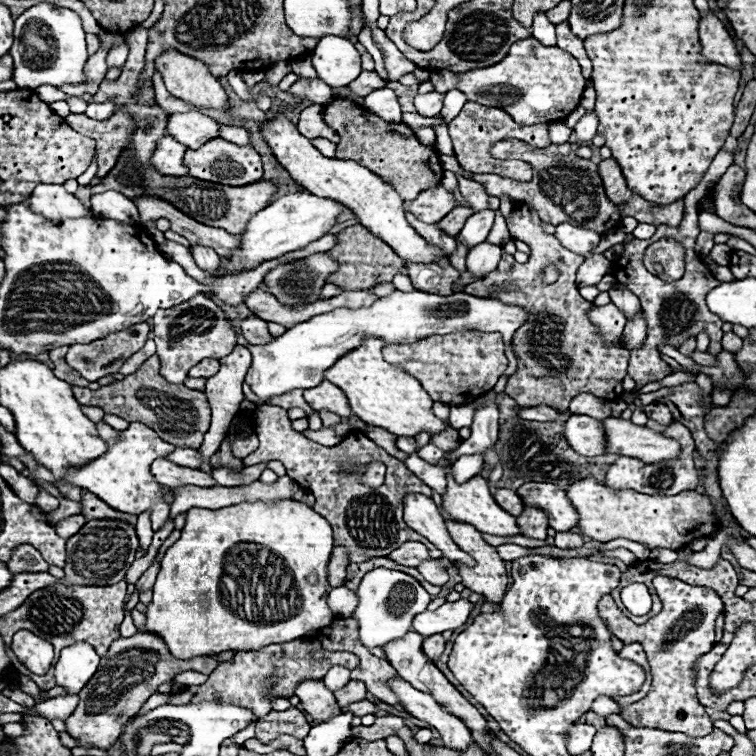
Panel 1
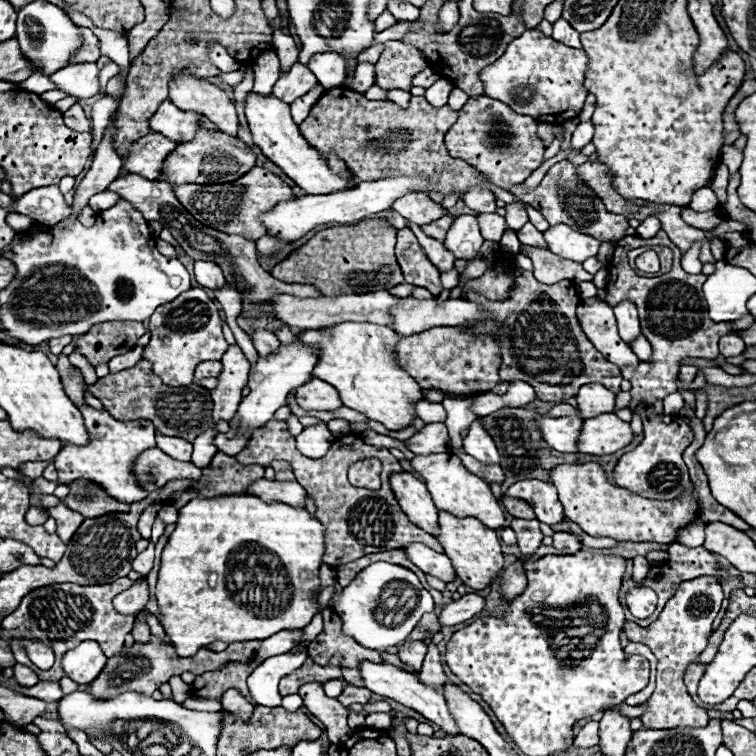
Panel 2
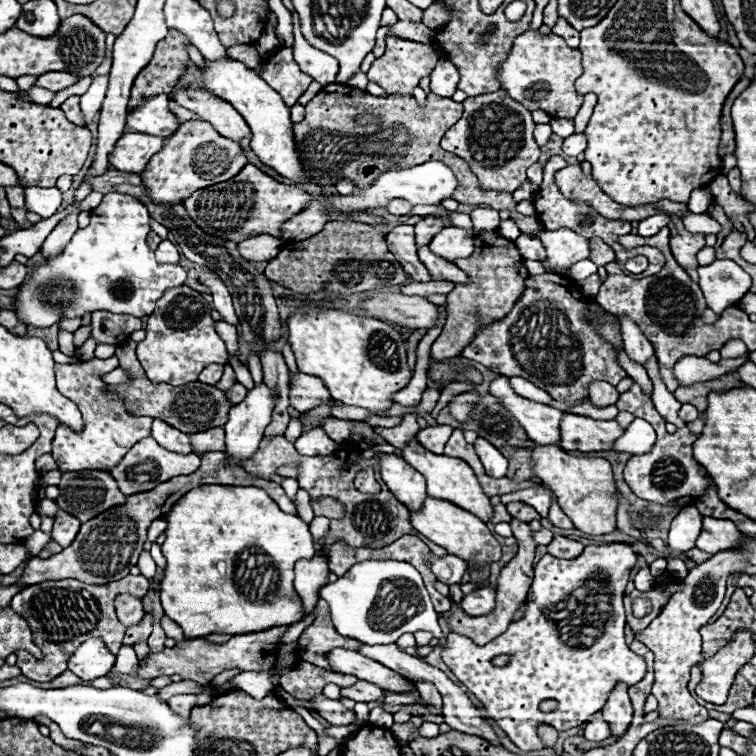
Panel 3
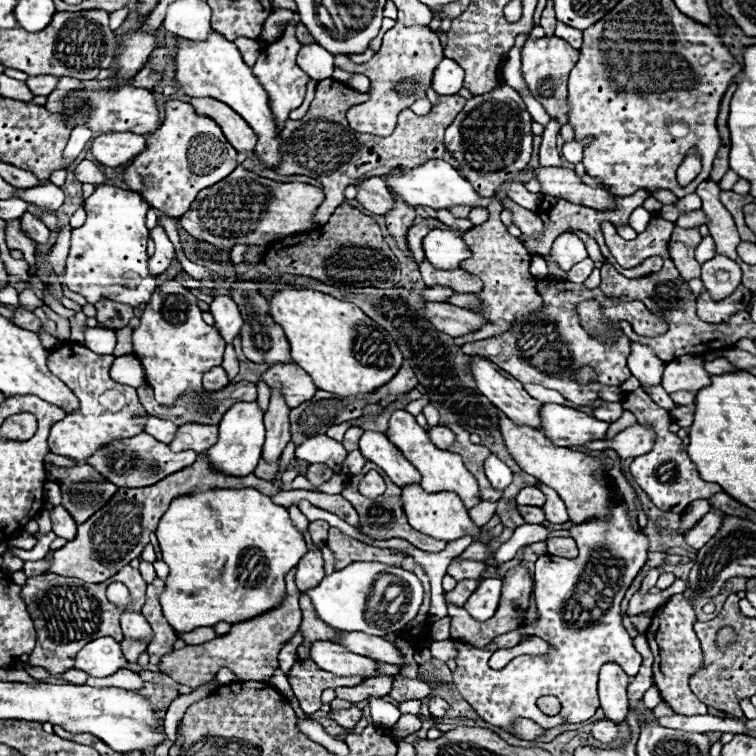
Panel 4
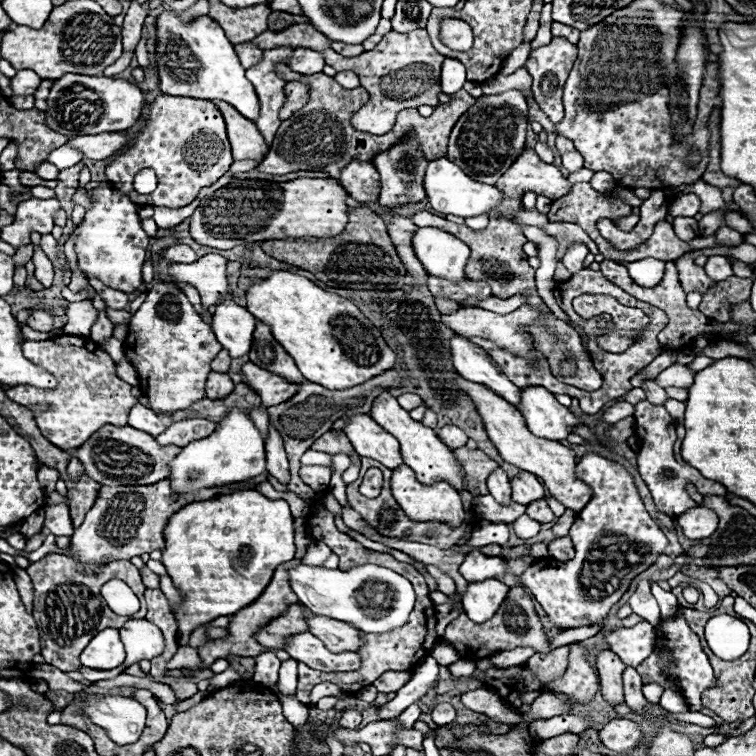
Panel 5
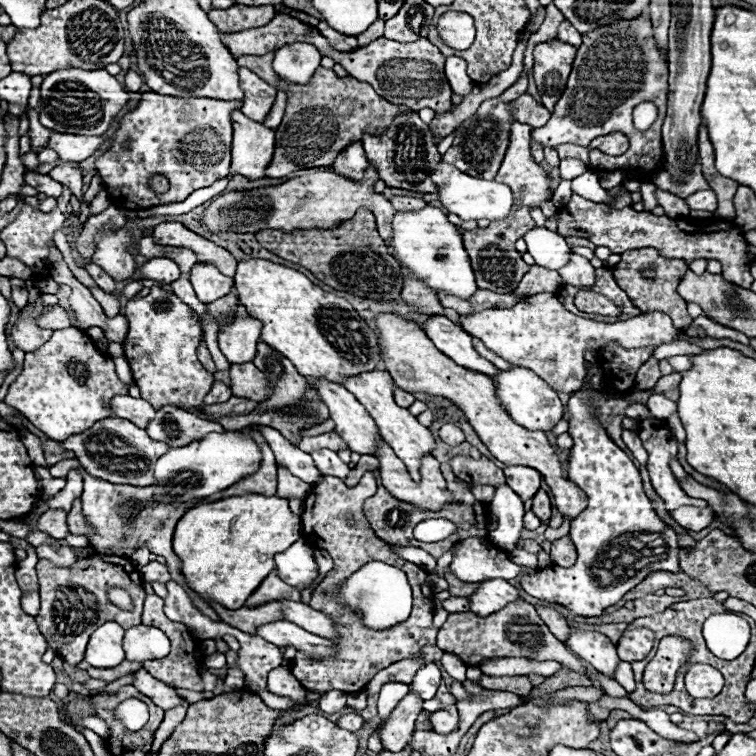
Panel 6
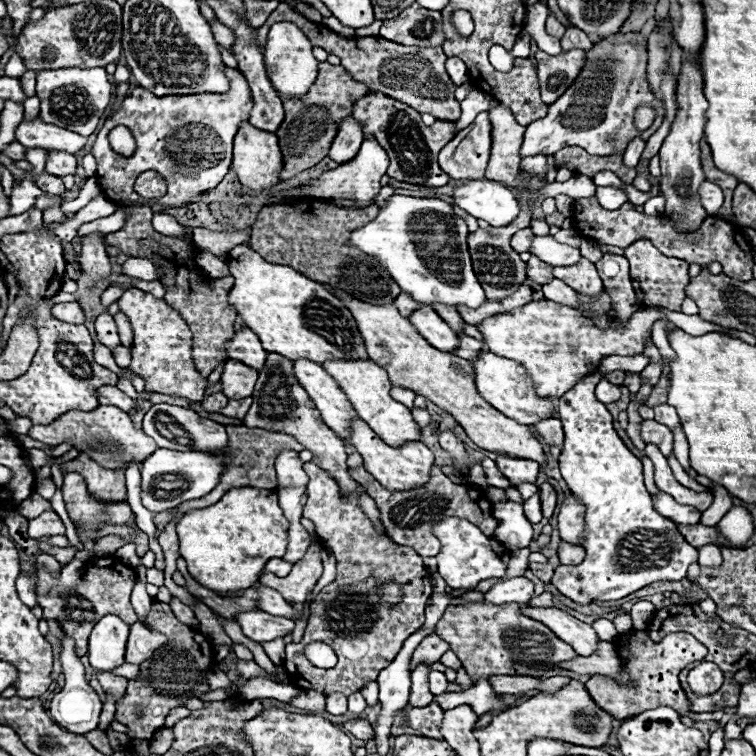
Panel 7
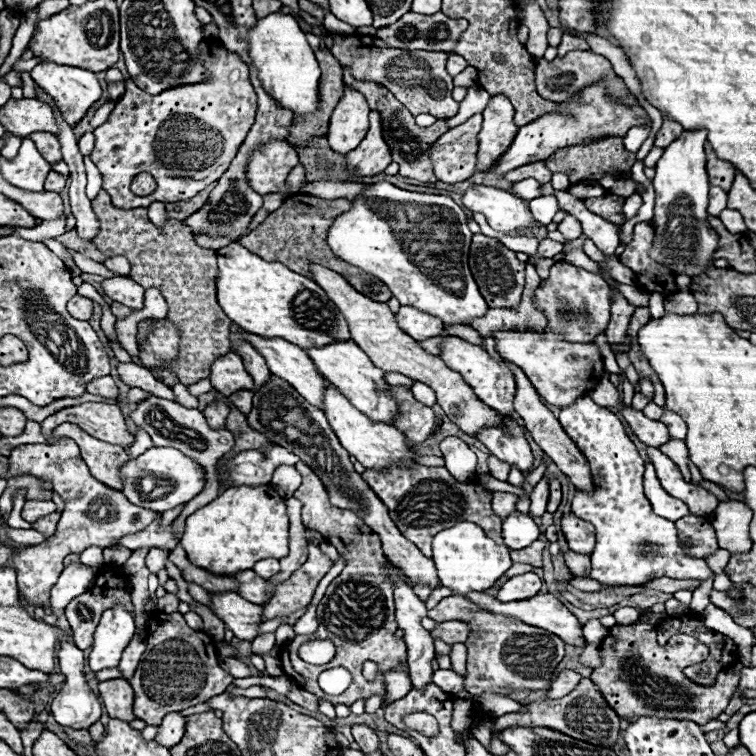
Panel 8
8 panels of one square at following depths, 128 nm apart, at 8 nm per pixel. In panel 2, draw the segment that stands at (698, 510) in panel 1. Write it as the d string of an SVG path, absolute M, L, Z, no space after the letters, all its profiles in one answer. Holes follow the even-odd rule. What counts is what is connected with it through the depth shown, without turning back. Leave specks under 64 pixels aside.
M596 462L558 464L550 472L550 482L558 488L560 502L568 520L576 522L590 536L608 536L614 540L660 542L670 544L676 532L698 514L698 502L690 494L674 500L648 500L608 482L606 472Z

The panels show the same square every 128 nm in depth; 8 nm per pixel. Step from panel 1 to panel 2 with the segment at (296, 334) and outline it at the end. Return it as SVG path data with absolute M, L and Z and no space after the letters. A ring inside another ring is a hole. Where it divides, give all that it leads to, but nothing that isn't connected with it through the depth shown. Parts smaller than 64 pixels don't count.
M412 296L402 298L402 302L392 308L394 324L392 328L400 336L420 334L434 326L458 326L462 322L474 324L476 320L486 320L488 314L484 308L470 300L446 300L436 304L436 300L416 300ZM298 338L290 346L280 346L278 354L272 354L268 358L258 358L258 364L250 370L248 378L250 394L240 402L236 412L240 416L238 432L252 434L254 430L258 430L258 426L264 426L274 416L274 412L284 406L288 392L296 390L298 386L302 386L312 378L312 368L316 366L316 362L318 362L318 352L314 352L312 346L300 344Z

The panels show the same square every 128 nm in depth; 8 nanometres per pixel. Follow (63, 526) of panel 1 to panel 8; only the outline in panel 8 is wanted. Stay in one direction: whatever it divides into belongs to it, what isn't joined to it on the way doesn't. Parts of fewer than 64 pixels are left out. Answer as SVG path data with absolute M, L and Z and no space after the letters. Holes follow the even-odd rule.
M54 512L54 514L48 514L46 518L40 518L38 522L34 522L32 528L38 530L40 534L44 534L44 536L52 536L52 534L56 532L56 524L58 524L58 520L60 520L60 514Z

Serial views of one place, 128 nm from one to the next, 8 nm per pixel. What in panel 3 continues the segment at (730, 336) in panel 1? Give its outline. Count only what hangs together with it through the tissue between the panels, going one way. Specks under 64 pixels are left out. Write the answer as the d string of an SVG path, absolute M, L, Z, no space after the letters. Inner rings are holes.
M730 340L722 350L720 350L722 358L742 358L748 354L748 348L742 340Z

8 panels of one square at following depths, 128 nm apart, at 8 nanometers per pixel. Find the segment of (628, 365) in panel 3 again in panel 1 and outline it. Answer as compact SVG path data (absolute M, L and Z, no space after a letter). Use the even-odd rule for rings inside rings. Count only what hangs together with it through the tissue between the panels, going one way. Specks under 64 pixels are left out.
M612 302L606 306L594 306L592 304L588 310L588 318L598 328L598 334L606 344L618 344L620 342L622 330L626 326L626 318Z

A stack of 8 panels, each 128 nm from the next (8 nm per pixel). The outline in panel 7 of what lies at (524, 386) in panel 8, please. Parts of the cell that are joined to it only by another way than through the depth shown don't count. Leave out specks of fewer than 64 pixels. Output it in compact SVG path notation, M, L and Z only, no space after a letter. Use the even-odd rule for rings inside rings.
M544 418L542 422L534 424L536 434L542 438L548 446L562 446L564 444L564 430L558 418Z

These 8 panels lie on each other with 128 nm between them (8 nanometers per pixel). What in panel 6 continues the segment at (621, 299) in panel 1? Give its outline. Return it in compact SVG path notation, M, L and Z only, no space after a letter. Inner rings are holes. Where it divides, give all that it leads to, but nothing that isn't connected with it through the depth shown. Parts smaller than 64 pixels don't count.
M660 394L650 396L650 400L648 400L646 406L650 408L650 412L652 412L656 418L664 418L664 420L666 420L670 414L676 412L676 402L672 402L672 400L668 400L668 398L660 396Z

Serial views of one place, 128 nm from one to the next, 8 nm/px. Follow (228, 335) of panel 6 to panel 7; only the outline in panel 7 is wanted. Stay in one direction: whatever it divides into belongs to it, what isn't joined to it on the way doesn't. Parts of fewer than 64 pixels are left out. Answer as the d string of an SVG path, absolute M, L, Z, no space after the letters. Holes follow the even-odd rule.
M248 328L236 332L234 338L228 342L228 358L238 360L254 370L260 370L264 366L266 354L268 352L262 348L258 336Z

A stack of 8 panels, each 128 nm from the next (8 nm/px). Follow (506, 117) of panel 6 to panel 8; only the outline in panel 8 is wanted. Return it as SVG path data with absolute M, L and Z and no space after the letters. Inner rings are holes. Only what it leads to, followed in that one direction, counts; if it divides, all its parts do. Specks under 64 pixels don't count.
M474 114L464 124L450 128L428 150L434 174L440 182L456 184L468 180L476 170L476 136L482 114Z

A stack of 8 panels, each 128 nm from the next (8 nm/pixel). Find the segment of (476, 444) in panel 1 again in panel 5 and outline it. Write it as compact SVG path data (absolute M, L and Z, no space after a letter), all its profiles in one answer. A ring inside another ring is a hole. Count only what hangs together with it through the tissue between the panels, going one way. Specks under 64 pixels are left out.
M502 468L494 470L488 478L488 490L490 494L500 502L500 504L510 504L512 496L510 496L510 480L506 476L506 472Z

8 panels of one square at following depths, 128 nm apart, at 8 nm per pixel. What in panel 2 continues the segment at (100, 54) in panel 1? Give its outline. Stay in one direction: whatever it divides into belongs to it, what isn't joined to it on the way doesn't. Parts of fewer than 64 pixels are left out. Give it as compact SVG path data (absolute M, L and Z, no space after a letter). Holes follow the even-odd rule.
M74 64L66 66L50 76L50 82L58 86L58 90L76 96L76 98L92 98L98 94L98 66L96 64Z

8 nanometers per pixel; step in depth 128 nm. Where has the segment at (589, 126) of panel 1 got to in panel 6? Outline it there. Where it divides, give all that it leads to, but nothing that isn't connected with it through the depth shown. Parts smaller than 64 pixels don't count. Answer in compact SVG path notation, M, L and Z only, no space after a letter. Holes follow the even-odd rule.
M566 158L566 160L560 162L560 176L562 176L562 180L574 180L582 172L586 172L586 166L580 160L568 160Z

